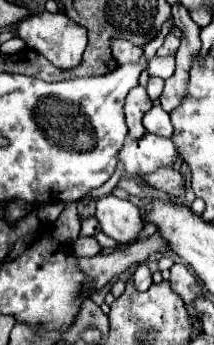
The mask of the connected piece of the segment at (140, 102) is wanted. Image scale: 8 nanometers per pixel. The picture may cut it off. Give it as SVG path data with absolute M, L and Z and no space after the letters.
M136 86L128 92L124 102L124 114L128 124L128 138L138 140L146 130L142 126L142 116L152 108L152 100L146 94L144 86Z

